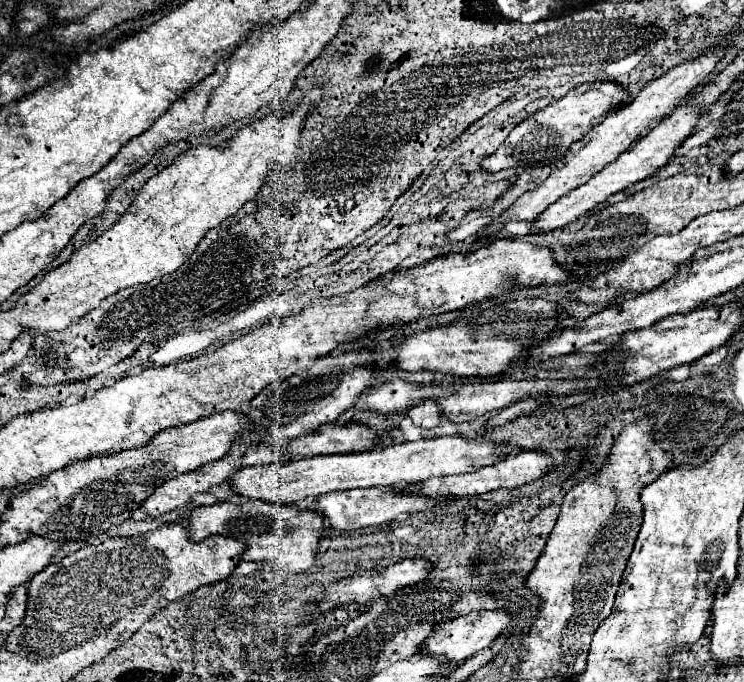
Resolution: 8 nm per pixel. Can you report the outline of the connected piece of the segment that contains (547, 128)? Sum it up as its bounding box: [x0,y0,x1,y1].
[481,81,627,173]

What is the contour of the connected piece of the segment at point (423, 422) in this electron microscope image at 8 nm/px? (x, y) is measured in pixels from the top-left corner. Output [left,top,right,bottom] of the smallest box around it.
[407,401,441,429]

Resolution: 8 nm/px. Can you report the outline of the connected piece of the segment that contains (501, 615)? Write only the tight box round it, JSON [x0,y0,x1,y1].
[423,609,511,663]

